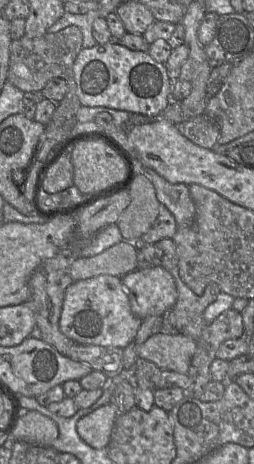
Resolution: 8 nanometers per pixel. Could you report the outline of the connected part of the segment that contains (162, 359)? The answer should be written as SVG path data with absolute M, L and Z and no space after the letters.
M159 332L139 345L140 359L151 361L161 370L188 374L197 340L177 332Z

